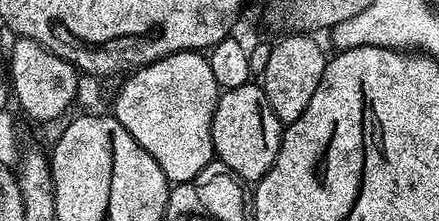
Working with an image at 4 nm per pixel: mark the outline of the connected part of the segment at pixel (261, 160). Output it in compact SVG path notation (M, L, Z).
M259 82L221 90L212 118L212 150L215 158L235 173L237 179L248 185L259 183L278 157L282 124L270 109L266 93Z

